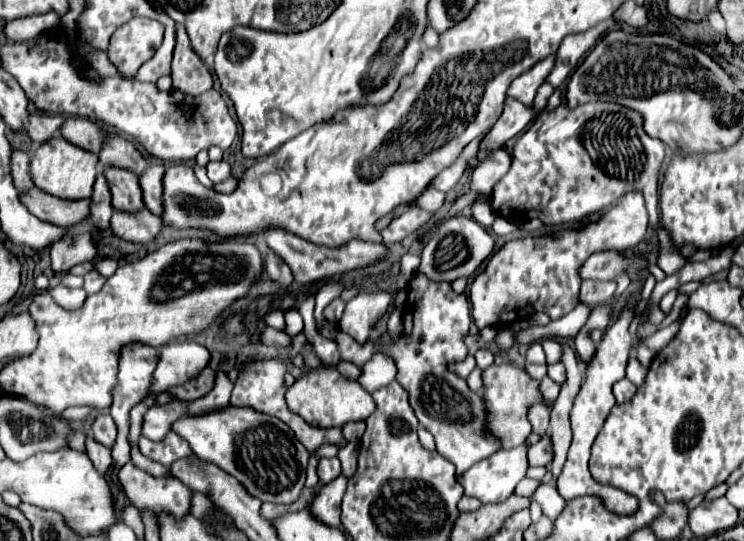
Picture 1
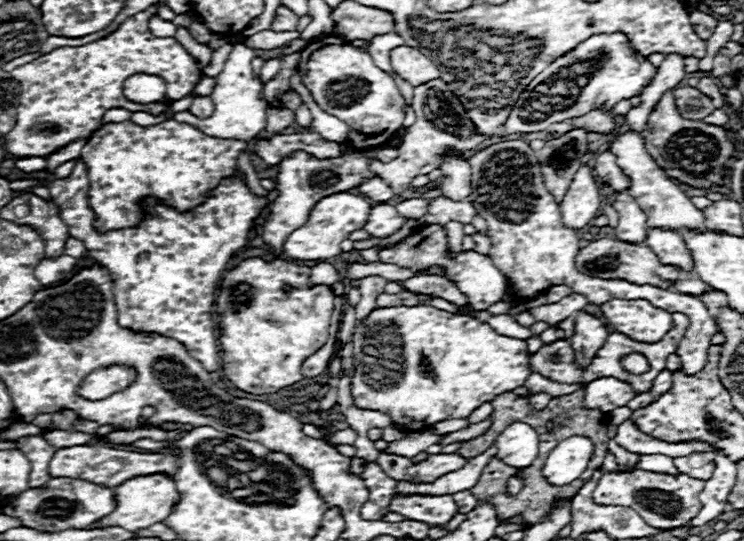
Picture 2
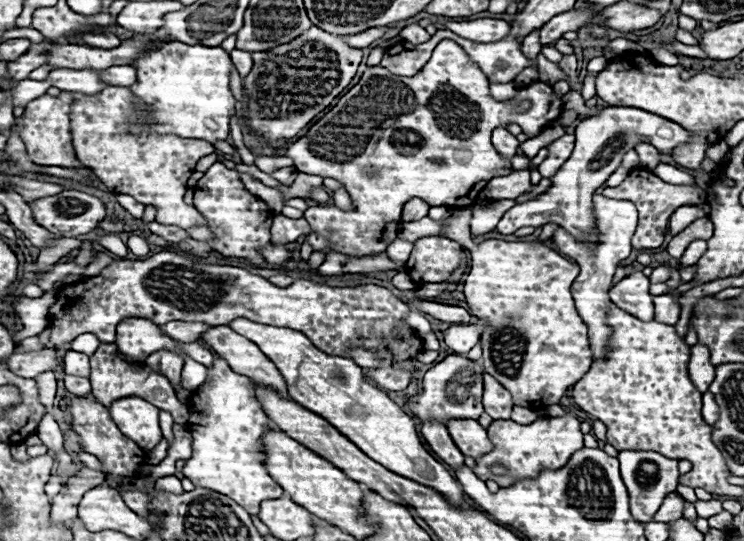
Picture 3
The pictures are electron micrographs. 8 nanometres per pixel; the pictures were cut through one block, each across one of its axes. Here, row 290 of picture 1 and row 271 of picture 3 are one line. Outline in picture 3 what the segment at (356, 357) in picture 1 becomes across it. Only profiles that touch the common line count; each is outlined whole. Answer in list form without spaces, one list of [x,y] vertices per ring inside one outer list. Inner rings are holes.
[[[418,238],[414,242],[414,250],[410,260],[406,262],[406,270],[418,286],[428,282],[448,282],[452,272],[462,264],[464,252],[462,246],[450,238]]]

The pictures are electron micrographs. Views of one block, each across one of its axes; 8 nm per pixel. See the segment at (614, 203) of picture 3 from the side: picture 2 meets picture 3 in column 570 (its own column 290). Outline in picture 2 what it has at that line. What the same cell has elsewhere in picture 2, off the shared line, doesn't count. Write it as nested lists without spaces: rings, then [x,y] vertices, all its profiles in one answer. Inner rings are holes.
[[[338,192],[322,198],[310,210],[308,222],[302,228],[294,230],[286,240],[284,244],[286,256],[292,260],[328,260],[332,256],[338,256],[342,252],[340,242],[346,240],[354,230],[360,230],[366,224],[368,212],[372,208],[372,204],[366,200],[368,200],[366,196],[352,194],[352,192]]]

